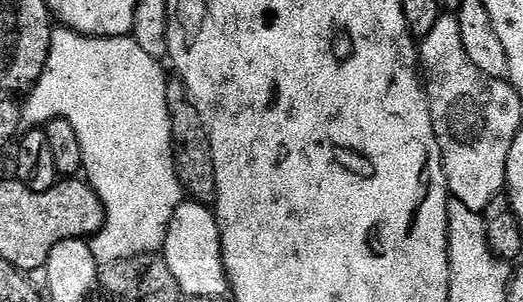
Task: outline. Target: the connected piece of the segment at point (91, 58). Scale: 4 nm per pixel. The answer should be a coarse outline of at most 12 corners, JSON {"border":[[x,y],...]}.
{"border":[[57,28],[21,126],[71,126],[98,264],[181,205],[158,63]]}

